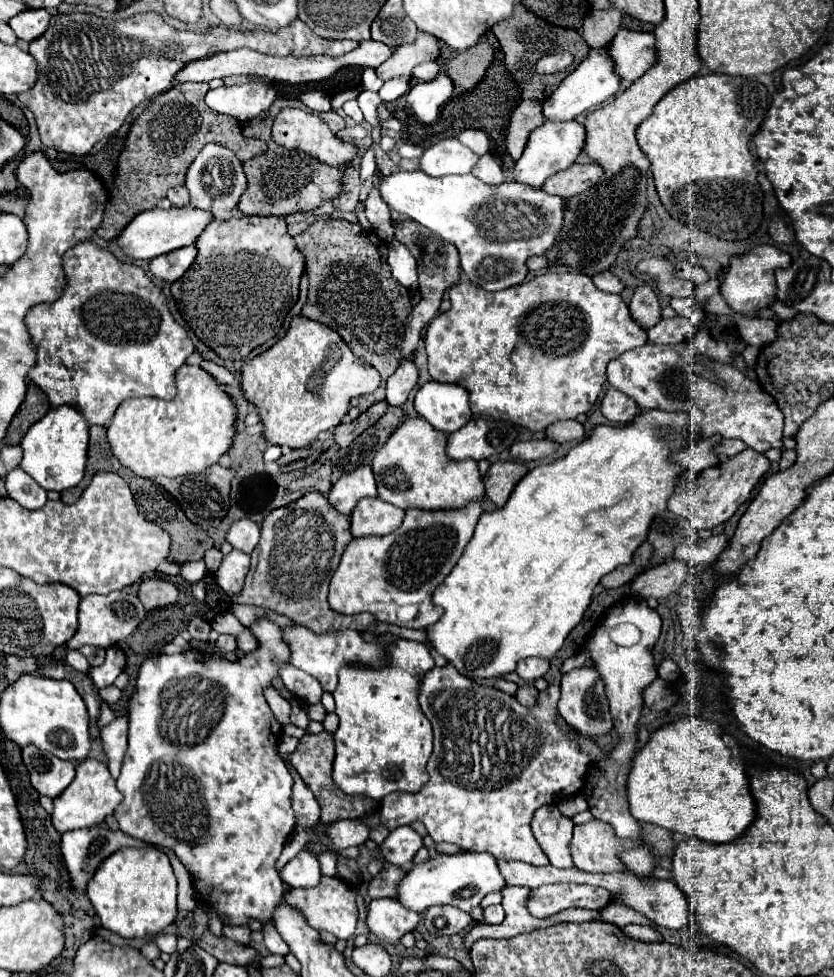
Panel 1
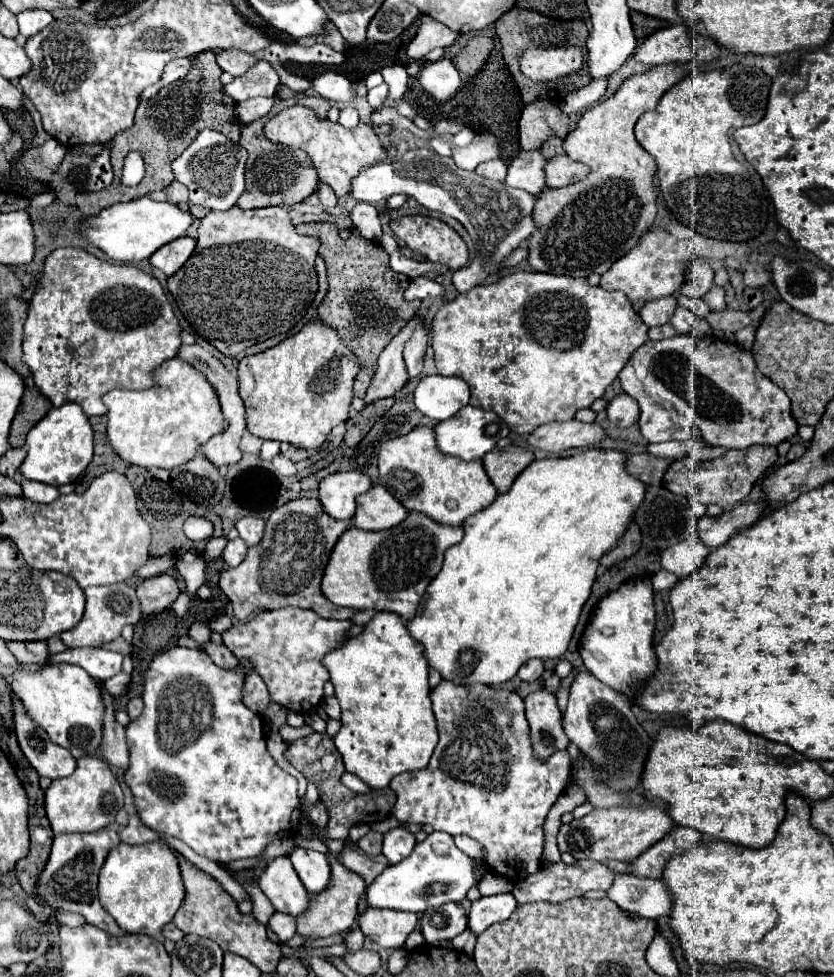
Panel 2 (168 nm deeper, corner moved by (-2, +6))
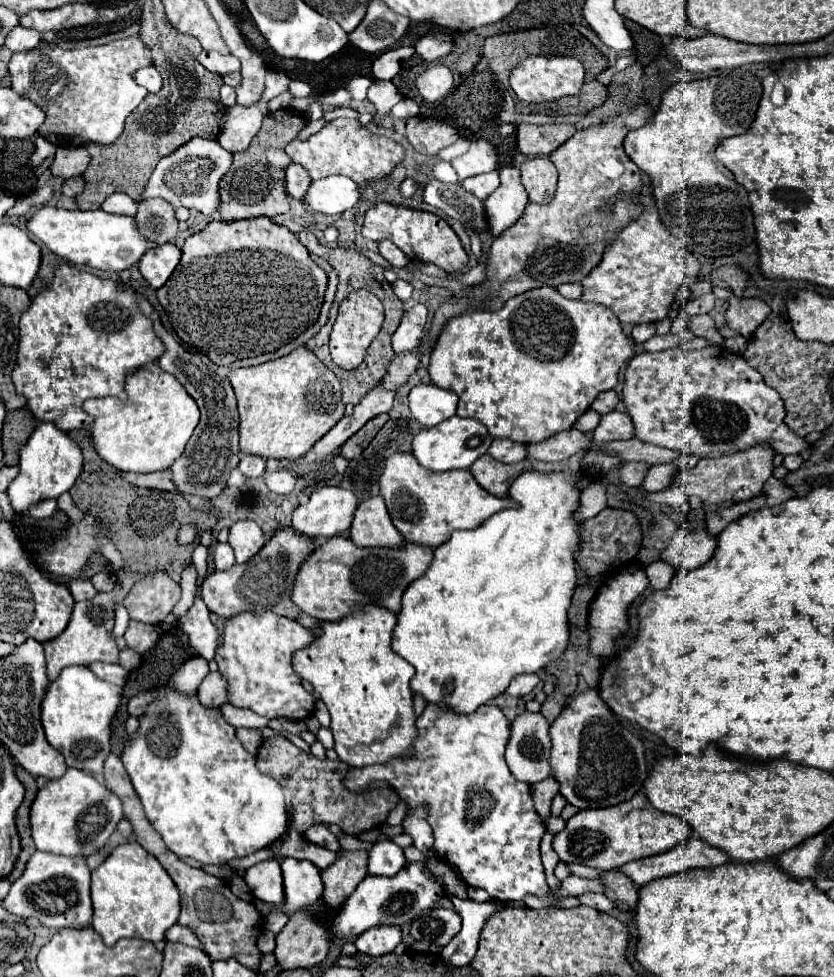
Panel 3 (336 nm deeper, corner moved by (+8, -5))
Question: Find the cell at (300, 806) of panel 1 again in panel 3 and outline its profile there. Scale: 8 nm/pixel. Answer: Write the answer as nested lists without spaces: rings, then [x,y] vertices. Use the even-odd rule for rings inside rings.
[[[314,824],[314,826],[310,826],[310,828],[304,832],[304,836],[306,836],[310,842],[314,842],[314,844],[318,844],[318,846],[322,846],[322,848],[328,848],[328,850],[334,850],[334,852],[340,850],[338,838],[336,838],[336,836],[330,832],[330,828],[324,826],[324,824]]]

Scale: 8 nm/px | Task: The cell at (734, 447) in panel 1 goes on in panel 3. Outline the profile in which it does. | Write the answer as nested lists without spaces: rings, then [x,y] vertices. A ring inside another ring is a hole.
[[[628,462],[624,464],[624,468],[620,470],[620,476],[622,476],[622,482],[628,484],[628,486],[640,486],[646,472],[648,472],[650,464],[646,462]]]

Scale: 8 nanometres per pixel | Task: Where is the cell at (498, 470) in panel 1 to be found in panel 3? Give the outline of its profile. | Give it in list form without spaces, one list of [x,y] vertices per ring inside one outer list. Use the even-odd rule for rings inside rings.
[[[484,454],[482,458],[478,458],[478,462],[474,462],[474,466],[470,466],[470,472],[486,492],[496,498],[504,498],[508,494],[510,484],[526,470],[526,466],[526,460],[516,464],[502,464],[490,454]]]

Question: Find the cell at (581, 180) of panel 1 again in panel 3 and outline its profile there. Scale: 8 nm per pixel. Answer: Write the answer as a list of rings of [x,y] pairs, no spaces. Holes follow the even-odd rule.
[[[548,156],[528,158],[522,164],[520,172],[522,172],[522,184],[528,192],[530,202],[536,202],[536,204],[552,202],[554,192],[556,192],[556,176],[558,174]]]

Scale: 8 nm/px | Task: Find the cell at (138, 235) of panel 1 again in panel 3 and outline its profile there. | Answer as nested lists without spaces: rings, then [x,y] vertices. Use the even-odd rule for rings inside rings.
[[[52,206],[40,208],[30,220],[28,230],[56,256],[64,258],[72,264],[90,266],[104,272],[124,272],[132,264],[136,264],[144,252],[152,246],[150,240],[138,230],[138,222],[134,216],[108,214],[104,210],[58,210]]]

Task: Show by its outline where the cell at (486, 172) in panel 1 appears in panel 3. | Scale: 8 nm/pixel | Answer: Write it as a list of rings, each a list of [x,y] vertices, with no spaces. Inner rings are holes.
[[[488,172],[488,174],[478,174],[478,176],[472,176],[472,178],[466,178],[462,182],[464,190],[478,196],[480,200],[486,200],[490,192],[494,192],[498,186],[500,186],[500,180],[498,180],[498,172]]]

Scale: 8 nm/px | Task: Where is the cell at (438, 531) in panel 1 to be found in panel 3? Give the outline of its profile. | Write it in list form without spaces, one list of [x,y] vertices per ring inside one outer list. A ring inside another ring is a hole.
[[[334,536],[324,546],[318,546],[314,554],[302,564],[298,572],[298,580],[294,584],[292,600],[302,612],[326,622],[338,622],[344,616],[350,616],[362,610],[364,606],[380,606],[398,614],[402,608],[400,606],[402,594],[416,578],[420,578],[430,568],[428,564],[432,562],[432,554],[434,554],[434,548],[414,546],[412,542],[404,542],[400,548],[358,548],[350,538]]]

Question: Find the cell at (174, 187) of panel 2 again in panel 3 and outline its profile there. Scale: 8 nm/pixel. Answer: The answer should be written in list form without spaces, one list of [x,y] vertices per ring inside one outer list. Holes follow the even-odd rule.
[[[148,198],[138,204],[136,212],[140,232],[154,244],[172,242],[178,230],[174,208],[164,198]]]

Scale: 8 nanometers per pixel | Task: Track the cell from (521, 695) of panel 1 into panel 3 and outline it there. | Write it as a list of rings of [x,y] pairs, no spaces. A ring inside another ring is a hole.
[[[528,710],[518,714],[512,722],[512,738],[506,748],[506,762],[512,770],[512,774],[526,784],[536,784],[536,782],[542,782],[548,776],[552,776],[552,766],[550,766],[552,746],[550,746],[550,738],[548,738],[548,726],[550,726],[550,722],[540,712],[534,714]]]

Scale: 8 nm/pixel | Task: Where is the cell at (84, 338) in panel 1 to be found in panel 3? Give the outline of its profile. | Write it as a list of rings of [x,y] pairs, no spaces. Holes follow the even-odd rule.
[[[70,264],[54,268],[52,282],[32,298],[30,308],[20,318],[20,344],[18,360],[12,370],[12,382],[16,392],[26,396],[30,412],[42,422],[54,422],[60,430],[86,428],[92,424],[82,404],[88,398],[118,396],[124,398],[126,374],[156,362],[162,356],[162,342],[154,334],[154,324],[142,310],[138,310],[136,294],[122,290],[118,282],[98,278],[90,272],[80,272]]]

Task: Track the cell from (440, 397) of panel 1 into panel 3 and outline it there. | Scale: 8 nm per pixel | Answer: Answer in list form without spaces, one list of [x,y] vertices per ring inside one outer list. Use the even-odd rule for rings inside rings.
[[[434,384],[414,386],[408,394],[412,416],[426,428],[432,428],[456,414],[458,396],[452,390],[438,388]]]

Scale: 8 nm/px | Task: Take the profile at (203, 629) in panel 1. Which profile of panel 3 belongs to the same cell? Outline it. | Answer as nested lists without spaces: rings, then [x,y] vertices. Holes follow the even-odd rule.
[[[192,656],[188,658],[180,668],[178,674],[174,678],[174,686],[180,692],[188,692],[194,694],[194,690],[200,686],[200,682],[204,680],[204,676],[208,674],[208,660],[204,660],[202,656]]]

